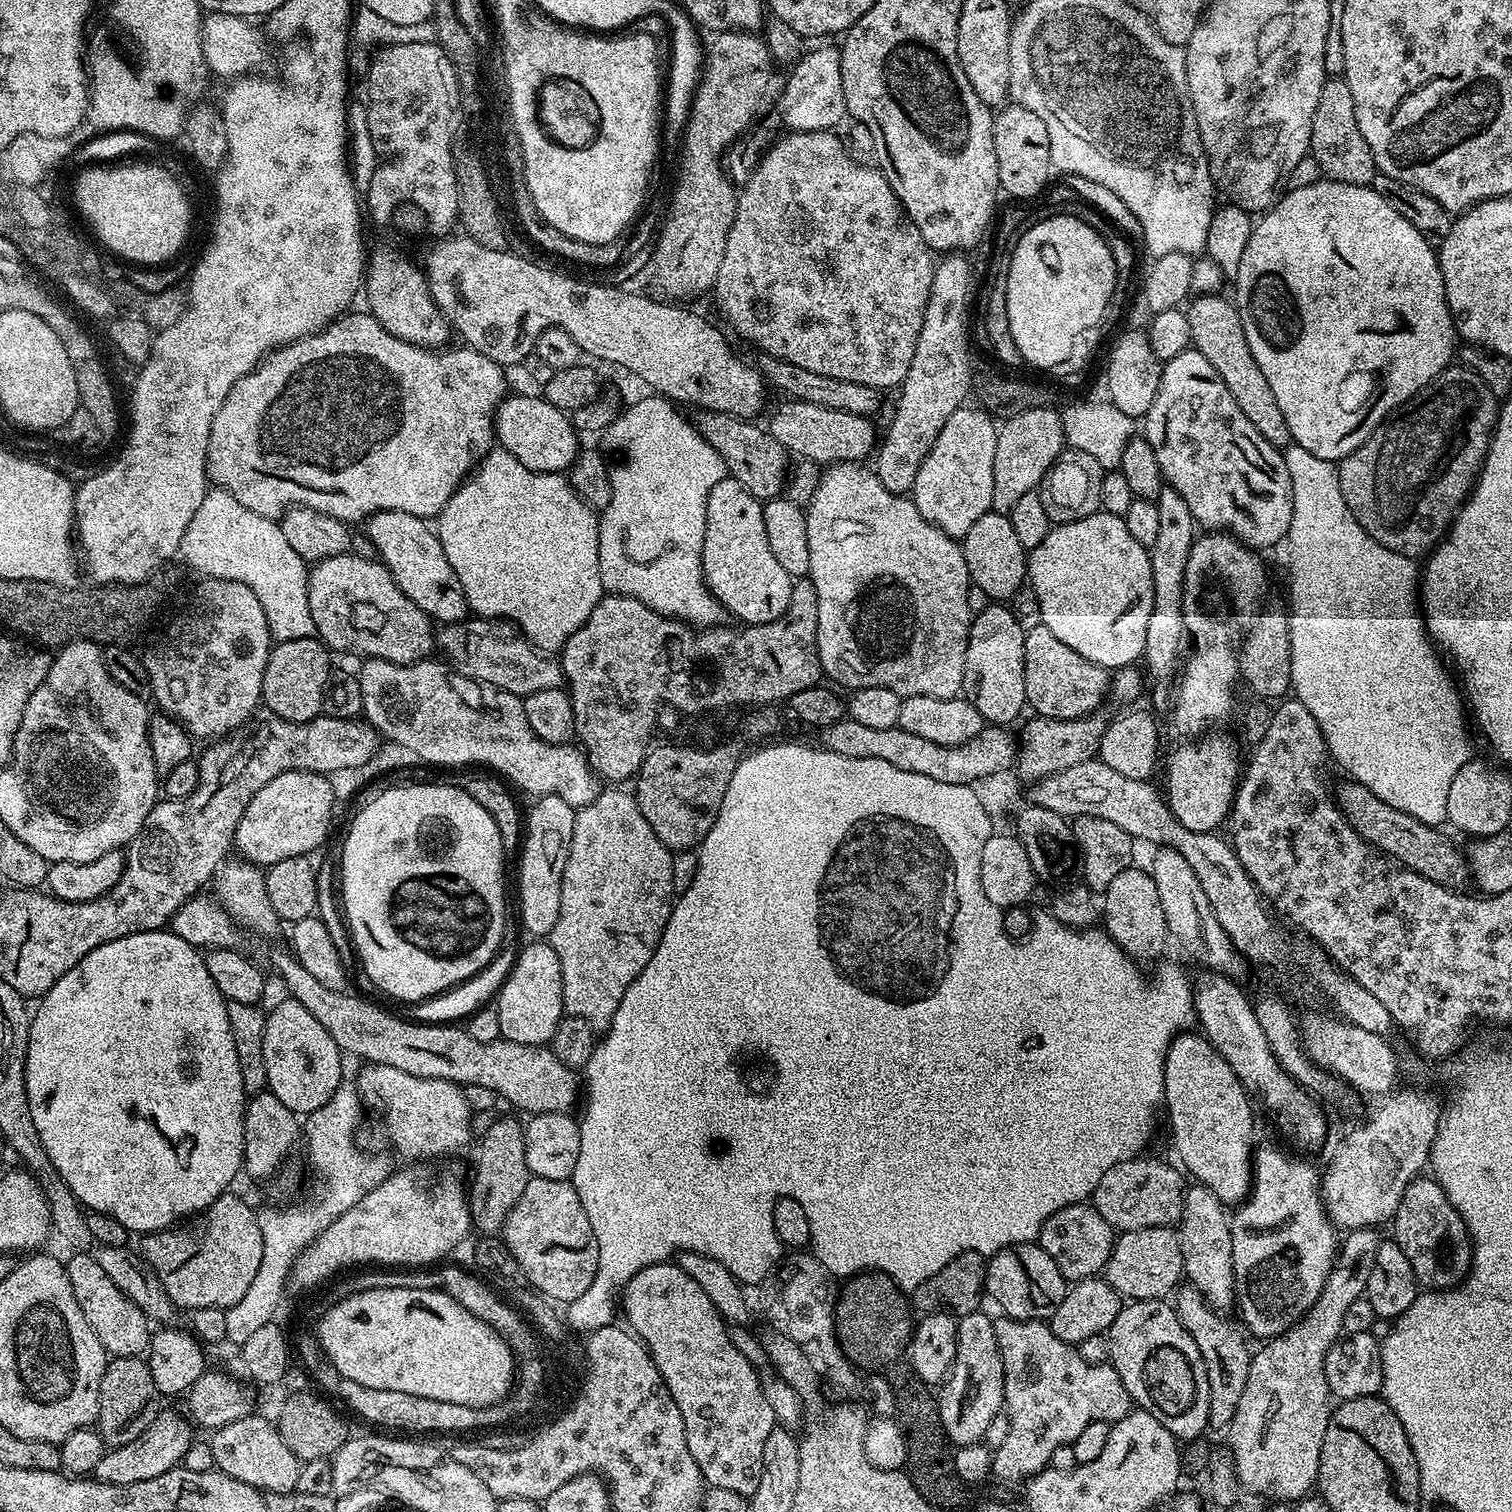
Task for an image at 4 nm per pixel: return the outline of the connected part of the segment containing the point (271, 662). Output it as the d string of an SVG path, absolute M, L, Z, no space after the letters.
M307 636L273 643L266 662L266 674L262 674L260 698L263 707L286 722L310 722L314 717L321 715L324 710L324 691L328 685L328 677L334 668L331 658L333 659L329 649L319 638Z

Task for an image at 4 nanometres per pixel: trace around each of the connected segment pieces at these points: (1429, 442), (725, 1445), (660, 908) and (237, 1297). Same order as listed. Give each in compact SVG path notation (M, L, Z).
M1449 366L1427 384L1407 404L1392 413L1372 431L1345 460L1339 461L1336 473L1342 498L1350 506L1350 514L1386 550L1402 552L1404 556L1424 558L1448 534L1452 521L1476 485L1480 467L1488 456L1488 443L1496 426L1498 397L1482 382L1475 370Z
M661 1262L654 1266L646 1266L646 1270L638 1270L638 1274L634 1274L634 1278L630 1278L627 1284L624 1285L622 1289L623 1295L622 1316L624 1312L625 1318L628 1319L626 1321L627 1327L635 1335L639 1336L643 1344L648 1347L648 1353L652 1355L654 1366L658 1366L658 1370L666 1382L666 1390L670 1390L674 1402L678 1402L678 1410L682 1410L682 1422L686 1426L686 1446L690 1446L690 1454L694 1454L694 1462L698 1462L698 1470L704 1476L705 1481L713 1488L734 1490L743 1496L752 1497L755 1490L758 1489L759 1479L762 1478L764 1473L763 1447L766 1443L766 1438L769 1437L772 1428L777 1427L778 1424L770 1402L766 1402L762 1376L756 1373L755 1366L744 1357L743 1350L732 1341L732 1336L728 1333L730 1331L729 1325L714 1306L714 1302L710 1302L710 1297L704 1293L702 1286L698 1286L698 1282L694 1282L694 1278L690 1278L690 1274L686 1274L686 1270L682 1270L679 1263Z
M612 786L609 790L602 790L594 802L576 809L574 818L574 838L570 842L570 854L566 858L566 870L562 874L562 902L558 906L558 922L554 922L554 930L550 937L550 943L554 954L558 954L558 962L562 966L562 998L564 999L564 1010L569 1016L586 1018L594 1030L606 1030L614 1018L614 1010L618 1010L618 1002L622 1002L622 994L646 970L646 962L654 958L654 950L662 938L662 930L666 930L666 922L672 913L674 903L674 891L672 892L672 859L673 853L650 830L650 822L642 818L642 810L638 810L638 802L631 791L619 792L619 787Z
M229 1190L220 1196L212 1203L209 1208L205 1208L202 1212L197 1212L187 1222L177 1223L171 1228L163 1228L160 1232L150 1232L143 1237L144 1240L138 1245L138 1252L143 1257L143 1261L148 1268L151 1269L153 1275L156 1276L158 1282L163 1286L166 1294L171 1298L177 1309L191 1310L201 1308L202 1306L214 1306L215 1308L227 1309L234 1307L236 1303L241 1301L246 1295L246 1290L249 1289L250 1282L254 1279L254 1274L258 1271L258 1266L262 1261L262 1231L258 1226L258 1218L256 1217L257 1209L248 1205L240 1196L235 1196L235 1191Z

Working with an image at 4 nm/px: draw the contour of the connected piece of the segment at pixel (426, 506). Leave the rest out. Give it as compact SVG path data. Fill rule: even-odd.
M352 310L341 316L323 332L315 332L312 336L269 352L256 365L256 369L233 386L230 394L226 394L218 414L214 414L208 443L208 479L215 487L225 488L227 492L234 494L234 498L238 498L238 502L242 502L246 510L254 510L254 514L276 520L293 506L313 508L322 514L330 514L349 526L355 525L355 520L364 522L375 512L386 510L402 510L402 514L436 518L476 465L492 451L496 440L496 411L509 391L508 380L504 377L505 369L486 358L486 354L467 346L429 350L410 342L402 342L402 338L390 334L367 311L356 311Z

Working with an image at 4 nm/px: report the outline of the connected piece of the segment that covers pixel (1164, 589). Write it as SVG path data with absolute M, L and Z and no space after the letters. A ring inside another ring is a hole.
M1165 487L1161 490L1158 495L1156 495L1156 505L1158 506L1158 519L1160 519L1160 529L1158 530L1158 535L1155 538L1154 546L1150 549L1148 553L1148 557L1150 558L1150 570L1154 574L1154 606L1150 610L1150 622L1146 626L1146 646L1144 647L1144 654L1142 657L1143 665L1144 663L1148 666L1148 672L1150 675L1156 679L1156 685L1152 688L1152 700L1157 704L1158 707L1164 708L1169 707L1170 704L1170 692L1168 696L1168 682L1172 678L1172 671L1177 671L1178 668L1178 660L1176 664L1176 658L1180 654L1180 647L1183 644L1186 644L1186 633L1184 630L1184 579L1186 578L1186 558L1190 558L1190 550L1192 549L1192 544L1195 542L1196 537L1198 535L1198 525L1196 523L1196 519L1192 517L1190 514L1190 506L1186 506L1186 498L1182 498L1182 494L1178 494L1178 490L1174 490L1173 488Z

